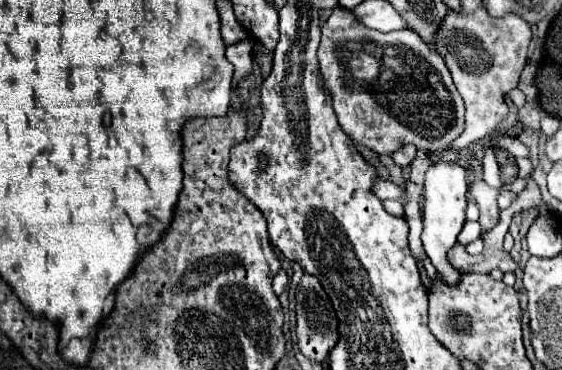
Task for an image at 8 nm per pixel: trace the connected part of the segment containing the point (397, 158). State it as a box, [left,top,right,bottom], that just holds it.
[391,145,417,167]

